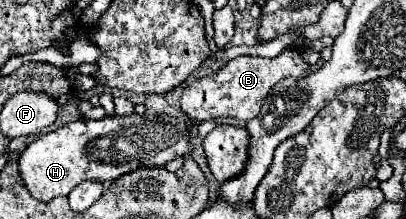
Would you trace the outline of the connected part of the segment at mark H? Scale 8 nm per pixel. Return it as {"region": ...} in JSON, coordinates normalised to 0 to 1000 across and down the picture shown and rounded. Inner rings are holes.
{"region":[[[313,525],[244,553],[175,553],[116,616],[96,616],[47,708],[47,790],[81,909],[106,927],[145,890],[170,890],[204,826],[268,836],[342,763],[401,763],[406,744],[470,708],[466,562],[421,525]]]}

